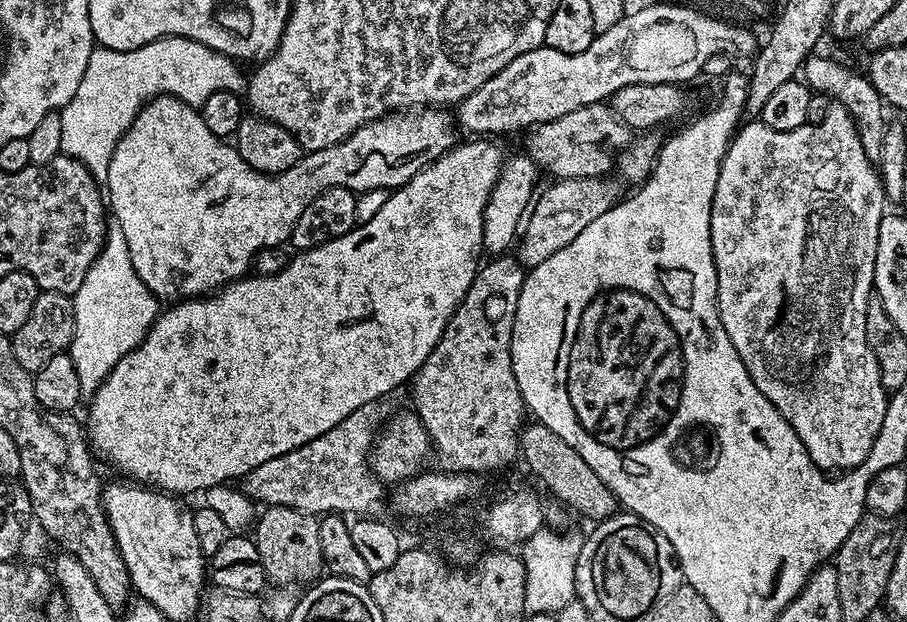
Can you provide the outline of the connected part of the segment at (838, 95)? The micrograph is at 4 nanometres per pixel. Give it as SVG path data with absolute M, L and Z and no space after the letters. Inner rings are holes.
M813 54L804 62L802 79L813 93L827 94L835 103L847 110L854 126L858 130L858 142L862 142L862 150L866 150L866 158L873 162L879 161L882 154L882 138L886 138L886 130L890 126L890 120L884 117L886 105L884 99L874 90L874 86L868 81L867 75L855 72L828 56Z

